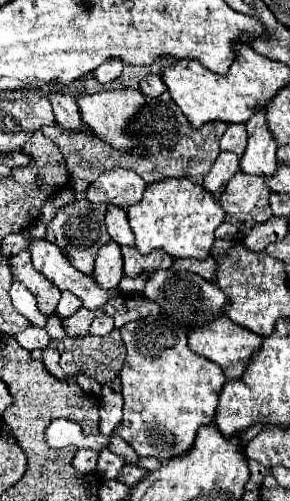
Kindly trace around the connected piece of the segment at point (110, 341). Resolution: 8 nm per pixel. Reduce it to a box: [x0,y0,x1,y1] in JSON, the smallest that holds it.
[42,329,126,391]

